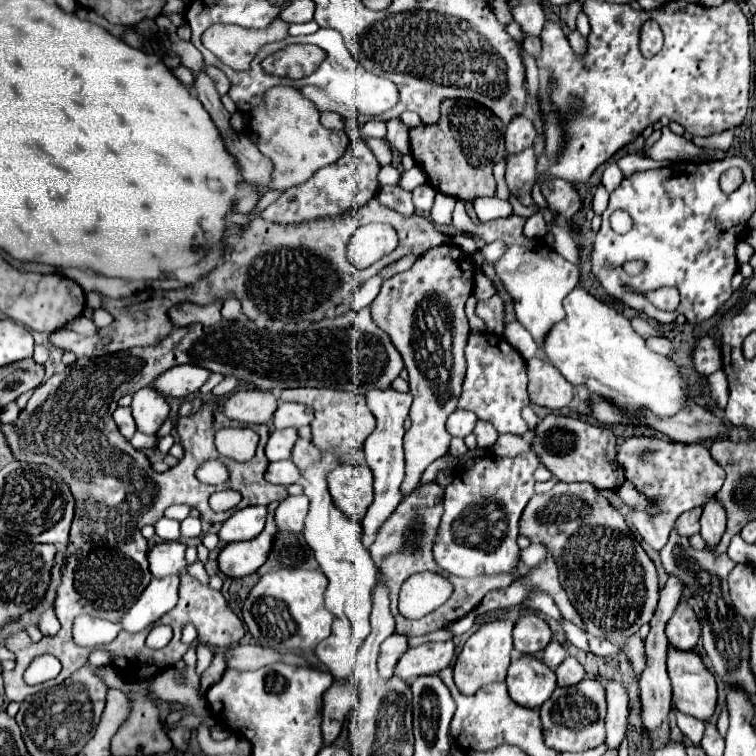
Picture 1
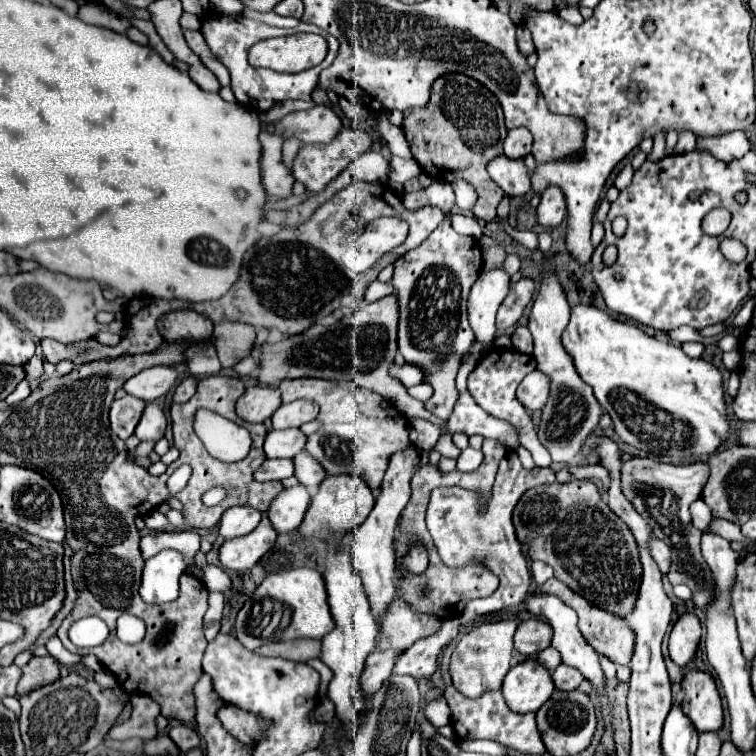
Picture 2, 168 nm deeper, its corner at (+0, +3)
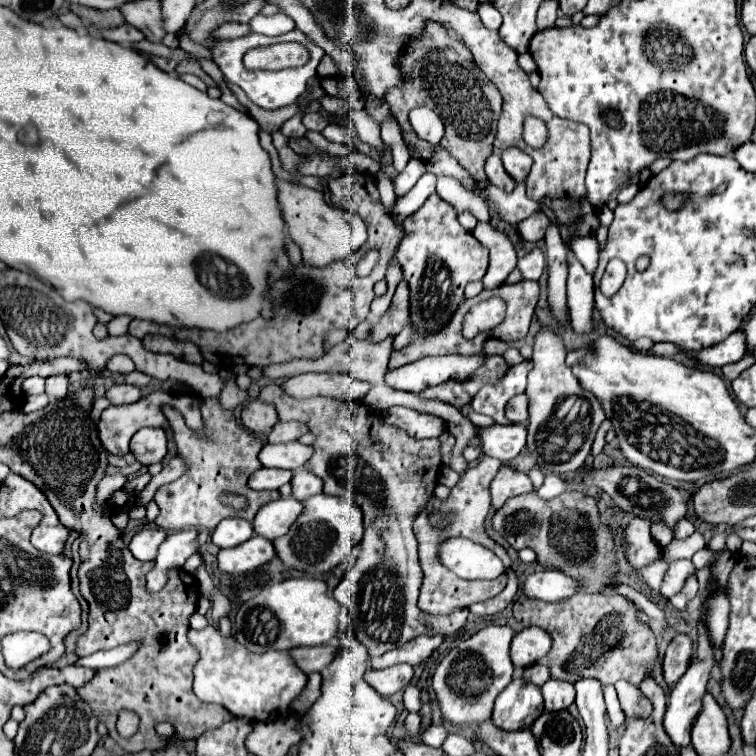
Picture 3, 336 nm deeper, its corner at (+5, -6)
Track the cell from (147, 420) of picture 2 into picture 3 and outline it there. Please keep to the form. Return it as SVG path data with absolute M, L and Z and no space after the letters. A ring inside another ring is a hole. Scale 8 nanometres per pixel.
M142 428L130 440L130 452L138 462L150 466L166 456L166 434L162 428Z

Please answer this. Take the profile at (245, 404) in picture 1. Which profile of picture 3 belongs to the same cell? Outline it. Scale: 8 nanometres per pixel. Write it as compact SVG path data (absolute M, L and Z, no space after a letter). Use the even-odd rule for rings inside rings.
M256 398L256 400L250 400L242 408L240 418L242 418L244 428L248 428L250 432L266 432L278 422L278 412L272 404Z

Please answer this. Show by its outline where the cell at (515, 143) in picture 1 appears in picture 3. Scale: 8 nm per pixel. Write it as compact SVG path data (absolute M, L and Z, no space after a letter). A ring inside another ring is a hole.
M506 148L506 152L502 152L500 156L504 162L504 168L516 182L526 180L532 166L532 158L526 152L522 152L520 148Z

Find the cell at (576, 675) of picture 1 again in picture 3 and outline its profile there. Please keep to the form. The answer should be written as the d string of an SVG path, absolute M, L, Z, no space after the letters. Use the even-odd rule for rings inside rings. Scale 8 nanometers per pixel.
M548 680L542 686L544 706L546 710L564 710L570 704L574 704L574 684L564 680Z

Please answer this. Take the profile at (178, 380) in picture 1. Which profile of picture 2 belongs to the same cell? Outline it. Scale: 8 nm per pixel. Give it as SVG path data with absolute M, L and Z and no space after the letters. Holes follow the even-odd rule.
M149 367L137 373L135 377L127 379L121 389L133 397L155 401L157 397L165 395L171 389L175 379L177 379L177 371L171 367Z

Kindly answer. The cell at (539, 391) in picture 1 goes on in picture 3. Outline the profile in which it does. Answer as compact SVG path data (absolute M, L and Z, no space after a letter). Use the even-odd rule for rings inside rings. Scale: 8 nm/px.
M526 394L514 396L514 398L508 402L506 416L508 416L508 420L514 422L514 424L526 422L526 420L528 420L528 396L526 396Z

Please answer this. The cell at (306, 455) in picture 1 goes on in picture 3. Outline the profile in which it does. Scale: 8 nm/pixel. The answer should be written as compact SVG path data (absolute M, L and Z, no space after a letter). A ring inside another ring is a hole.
M296 470L294 476L292 476L292 496L300 502L308 500L310 496L314 494L320 494L322 492L322 480L318 476L314 476L312 472L308 470Z

